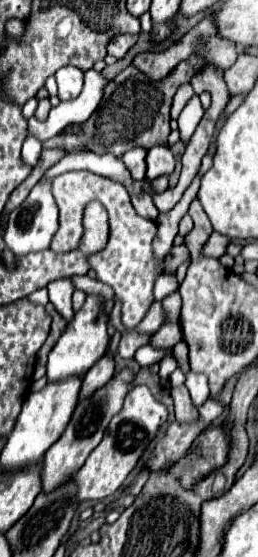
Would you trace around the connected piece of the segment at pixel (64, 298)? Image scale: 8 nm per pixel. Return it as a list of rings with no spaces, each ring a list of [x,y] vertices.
[[[59,278],[59,280],[53,280],[51,284],[47,284],[47,290],[49,290],[49,298],[51,298],[51,304],[57,308],[57,312],[61,316],[65,316],[67,320],[73,318],[73,310],[71,310],[71,294],[75,290],[73,286],[73,280],[71,278]]]

